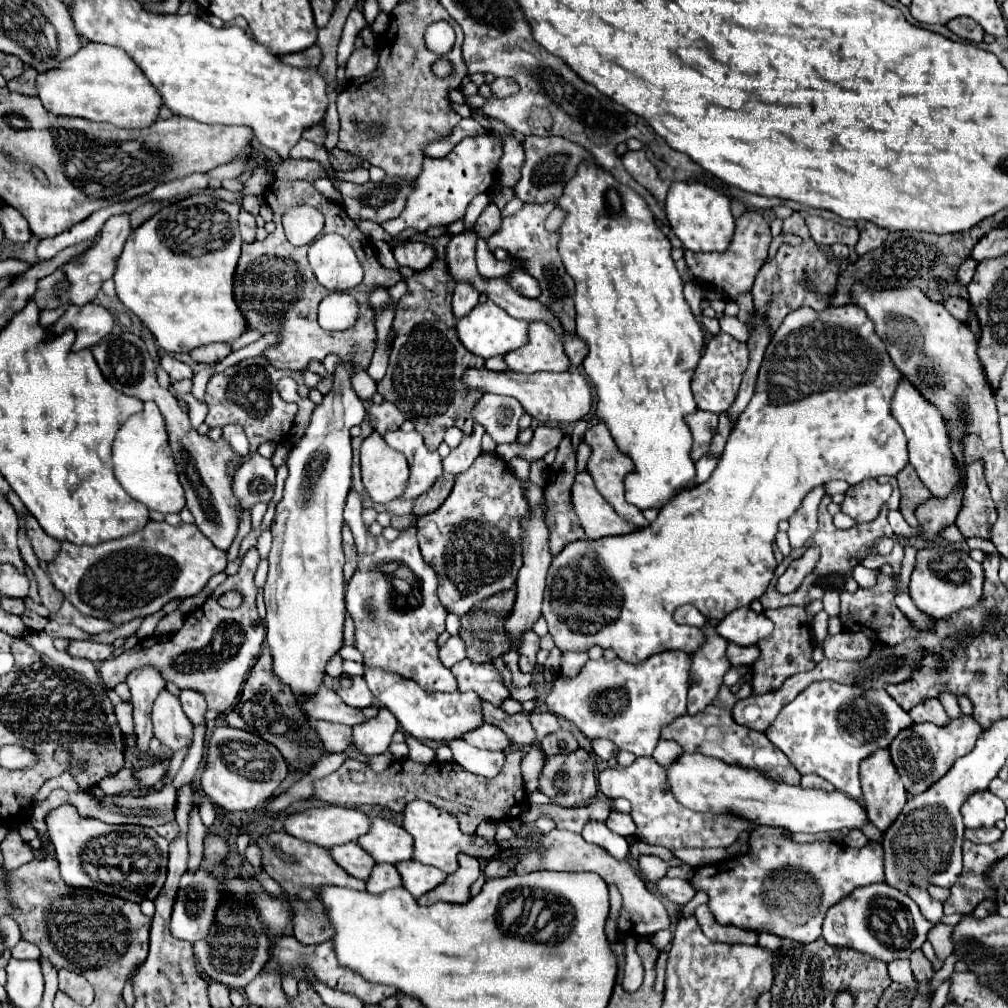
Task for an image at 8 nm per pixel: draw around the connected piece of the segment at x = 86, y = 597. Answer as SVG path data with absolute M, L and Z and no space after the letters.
M149 520L143 530L129 534L129 536L101 542L97 546L77 546L73 542L61 542L61 550L55 556L55 560L47 564L47 572L55 588L61 590L65 598L81 614L107 618L113 622L129 622L137 616L159 612L163 604L175 598L195 596L207 584L207 580L213 574L223 572L225 566L227 566L227 550L215 548L213 542L209 542L197 530L195 524L181 522L179 526L171 526L165 522Z

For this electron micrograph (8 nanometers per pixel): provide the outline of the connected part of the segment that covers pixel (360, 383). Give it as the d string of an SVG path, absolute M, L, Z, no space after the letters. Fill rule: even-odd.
M361 370L361 374L353 376L353 390L361 400L369 400L377 392L377 386L375 380L365 370Z

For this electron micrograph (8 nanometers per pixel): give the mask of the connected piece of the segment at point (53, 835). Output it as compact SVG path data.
M61 804L47 812L45 816L47 836L55 846L55 858L59 862L59 870L63 880L73 888L91 888L105 894L117 894L119 898L141 902L143 898L155 898L165 884L165 870L167 870L167 846L169 842L159 836L153 828L145 826L115 826L105 824L95 818L85 818L73 804Z

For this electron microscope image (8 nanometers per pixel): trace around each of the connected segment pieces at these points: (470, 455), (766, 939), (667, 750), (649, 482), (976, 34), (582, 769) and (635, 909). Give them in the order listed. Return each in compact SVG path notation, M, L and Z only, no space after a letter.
M478 423L473 426L473 431L469 436L463 436L461 444L451 450L451 454L443 460L443 468L447 474L459 474L465 472L473 460L483 452L481 450L481 440L485 429Z
M761 932L759 934L759 944L763 946L763 948L767 948L767 950L777 950L777 946L781 944L781 938L779 936L775 936L775 934L769 934L769 932Z
M659 740L657 746L655 746L655 752L653 752L653 758L661 764L661 766L669 766L669 762L673 762L677 756L681 756L683 750L681 746L677 746L677 742L673 740Z
M583 162L583 166L577 170L577 174L569 180L569 186L565 186L565 194L561 198L561 202L557 202L557 206L561 206L563 210L567 210L567 218L565 222L561 224L559 232L561 232L561 240L559 240L559 254L565 262L565 268L567 272L573 276L575 280L575 308L577 308L577 336L581 336L581 340L587 344L589 352L583 360L583 368L597 392L597 404L595 404L595 412L597 412L597 420L603 422L615 444L617 444L617 450L621 454L627 454L633 464L635 464L635 470L629 472L625 476L625 498L635 504L639 510L647 510L647 508L655 508L655 510L661 510L679 490L687 490L693 486L695 482L695 464L691 460L691 444L693 444L693 438L691 438L691 430L685 422L685 416L687 414L693 414L697 410L697 404L695 404L695 398L693 398L693 392L691 392L691 378L695 374L695 368L701 360L701 350L703 350L703 330L701 326L697 324L695 316L691 314L689 310L689 304L685 302L683 298L683 282L681 282L681 276L675 268L675 262L671 258L671 244L667 240L667 236L655 226L655 218L651 214L651 210L647 208L645 200L635 194L631 188L619 184L609 172L605 172L601 166L587 166Z
M959 16L959 18L953 18L947 22L947 28L951 32L955 32L959 38L963 40L969 40L969 42L981 42L983 40L983 30L981 26L977 26L977 22L973 22L971 18L965 18L965 16Z
M577 748L571 754L557 754L557 756L545 758L545 766L539 776L539 792L549 796L557 806L563 806L563 808L575 808L583 802L593 800L597 794L593 756L587 750Z
M551 830L549 834L533 836L529 842L531 842L531 848L525 850L523 852L525 856L521 856L513 866L515 874L535 872L539 868L543 868L543 870L567 870L567 872L597 872L607 884L617 886L619 892L623 894L623 908L621 908L619 918L617 918L617 932L621 936L653 936L655 932L669 926L669 914L667 914L665 906L661 904L659 898L655 898L645 888L645 882L637 876L637 872L633 870L633 866L627 860L617 862L603 848L589 844L583 840L581 834L567 832L567 830Z

